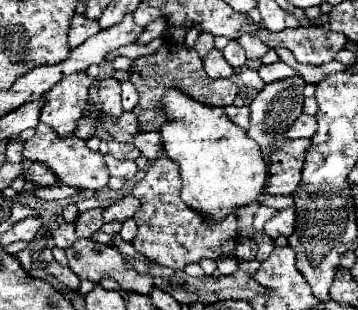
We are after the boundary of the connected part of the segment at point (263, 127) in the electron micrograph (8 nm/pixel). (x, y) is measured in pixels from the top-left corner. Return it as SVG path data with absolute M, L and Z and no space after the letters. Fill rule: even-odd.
M295 75L295 77L287 77L287 79L267 83L259 91L259 95L253 99L253 103L251 103L251 125L247 129L247 135L259 143L263 157L269 157L271 147L279 147L279 143L287 141L285 133L291 127L291 123L301 115L301 109L303 109L303 87L305 87L305 81Z

